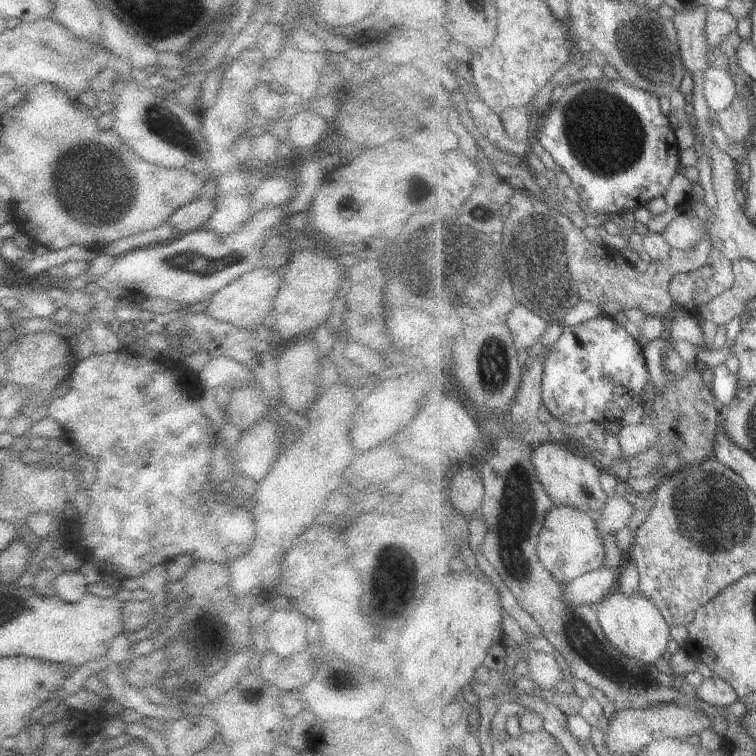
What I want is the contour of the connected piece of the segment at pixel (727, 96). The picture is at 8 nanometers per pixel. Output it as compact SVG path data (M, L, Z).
M710 67L706 71L704 91L710 108L720 113L739 97L739 84L726 68Z

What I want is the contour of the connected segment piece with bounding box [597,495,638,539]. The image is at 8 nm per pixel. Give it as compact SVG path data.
M612 495L609 497L607 505L603 509L603 515L597 524L604 538L610 534L616 534L620 529L627 527L638 509L634 507L630 495Z

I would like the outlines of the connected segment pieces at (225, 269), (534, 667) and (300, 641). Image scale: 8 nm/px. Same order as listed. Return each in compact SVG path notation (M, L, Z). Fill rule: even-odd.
M266 206L253 212L248 224L228 236L214 234L208 228L192 230L169 243L147 246L128 252L115 259L105 274L90 278L88 272L69 278L68 291L85 290L93 281L103 290L103 295L119 301L132 296L164 298L172 302L196 304L208 301L219 290L238 280L240 276L264 265L263 243L265 234L272 226L282 223L284 206Z
M531 649L526 658L530 663L528 677L544 689L555 690L557 684L564 680L564 672L556 656Z
M276 610L266 622L266 636L278 656L290 656L308 648L306 618L296 610Z

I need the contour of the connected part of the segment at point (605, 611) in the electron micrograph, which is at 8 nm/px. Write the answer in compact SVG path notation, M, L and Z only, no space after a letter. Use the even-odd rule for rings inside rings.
M618 588L598 604L598 609L602 628L612 644L626 656L636 658L648 666L656 666L657 662L666 658L668 652L666 648L672 640L670 634L672 626L652 598L640 594L640 591L631 595L624 594L624 591Z

